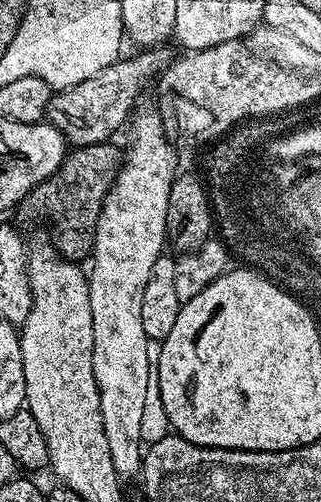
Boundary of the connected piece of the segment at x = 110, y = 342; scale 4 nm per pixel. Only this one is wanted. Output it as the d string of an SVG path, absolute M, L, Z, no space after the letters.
M159 112L139 113L131 122L132 142L128 145L128 154L124 161L122 157L114 183L107 186L104 194L104 206L92 238L92 270L89 268L86 273L90 315L94 319L94 379L100 392L100 414L106 443L110 443L110 459L114 459L114 471L124 483L135 477L137 480L142 473L142 410L146 408L146 387L154 380L154 363L148 354L150 342L146 331L142 331L142 291L146 291L154 263L158 263L166 249L166 206L170 203L172 181L178 175L176 153L164 134L165 122Z

